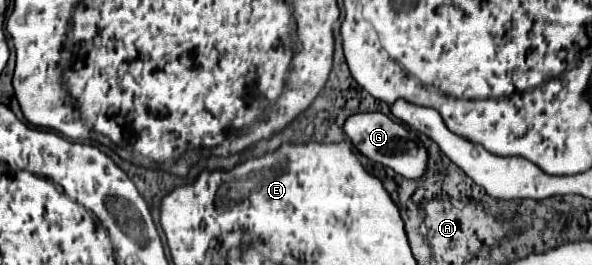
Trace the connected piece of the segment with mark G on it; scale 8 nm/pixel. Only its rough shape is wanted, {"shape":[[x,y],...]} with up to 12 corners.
{"shape":[[381,112],[347,118],[343,132],[371,162],[423,176],[417,132]]}

